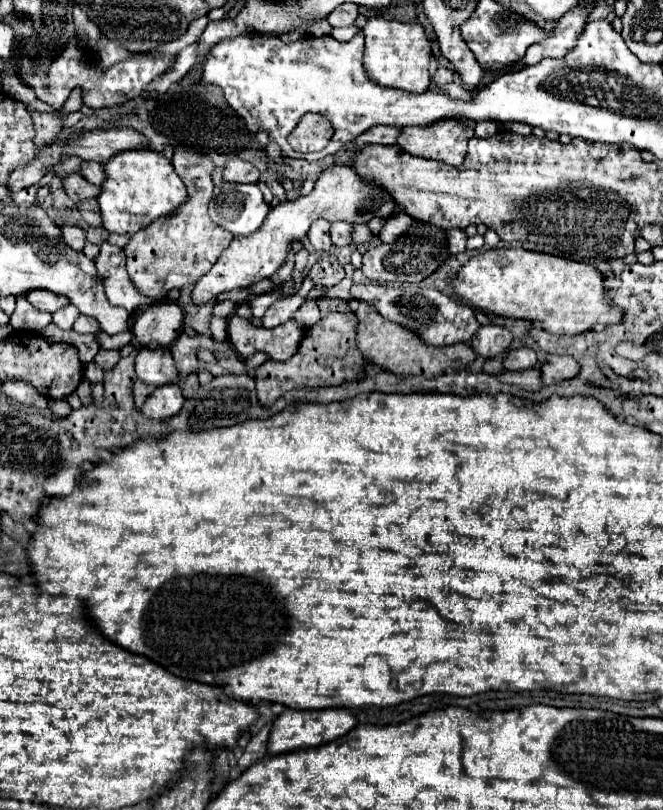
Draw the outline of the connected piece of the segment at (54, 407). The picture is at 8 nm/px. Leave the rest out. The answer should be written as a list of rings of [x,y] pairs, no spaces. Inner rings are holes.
[[[49,400],[49,410],[57,416],[57,418],[65,418],[71,414],[71,406],[67,404],[67,400]]]

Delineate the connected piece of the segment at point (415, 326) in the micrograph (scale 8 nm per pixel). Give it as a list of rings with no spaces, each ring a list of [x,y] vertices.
[[[353,284],[351,294],[357,300],[369,302],[389,322],[395,322],[409,332],[417,334],[427,346],[451,346],[457,342],[469,344],[473,334],[481,328],[471,306],[461,304],[439,290],[421,286],[377,286],[377,284]]]

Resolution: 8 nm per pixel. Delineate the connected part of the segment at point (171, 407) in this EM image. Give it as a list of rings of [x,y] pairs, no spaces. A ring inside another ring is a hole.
[[[179,384],[173,386],[161,386],[155,388],[153,394],[145,400],[141,414],[145,418],[153,418],[153,420],[165,420],[165,418],[173,418],[181,406],[183,406],[183,396],[181,396],[181,388]]]

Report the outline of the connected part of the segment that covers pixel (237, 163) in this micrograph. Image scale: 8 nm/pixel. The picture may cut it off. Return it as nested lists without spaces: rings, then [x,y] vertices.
[[[233,158],[225,164],[223,178],[227,182],[257,182],[259,180],[259,170],[247,160]]]

